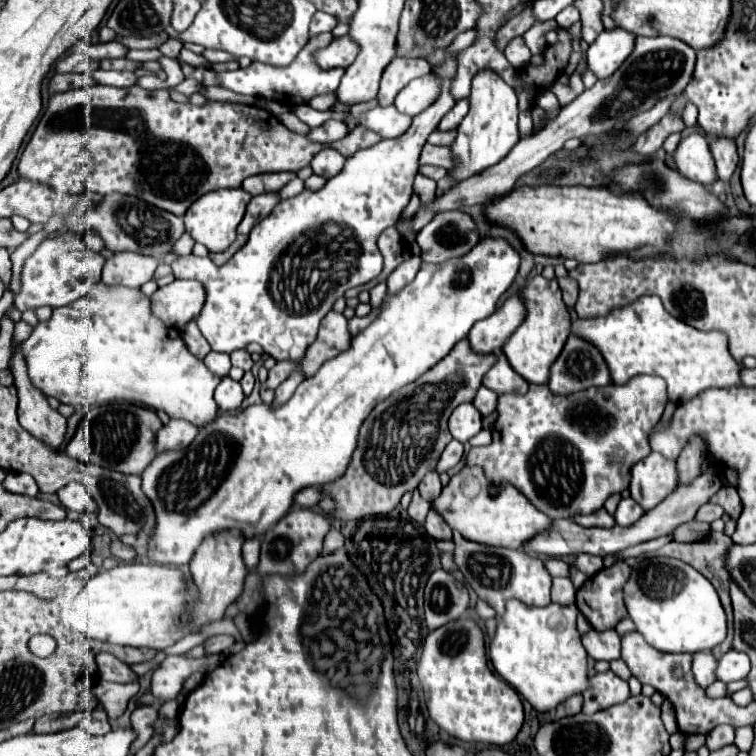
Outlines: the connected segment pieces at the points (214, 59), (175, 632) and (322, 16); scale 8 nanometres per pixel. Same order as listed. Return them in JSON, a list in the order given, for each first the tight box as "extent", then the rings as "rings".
[{"extent":[203,49,235,63],"rings":[[[205,49],[205,51],[203,51],[203,57],[205,57],[209,63],[225,63],[225,61],[233,61],[233,59],[235,59],[233,55],[227,55],[227,53],[215,51],[215,49]]]},{"extent":[61,563,187,651],"rings":[[[153,563],[117,565],[109,571],[99,571],[85,583],[81,593],[61,609],[61,623],[95,641],[161,651],[183,633],[177,615],[185,605],[187,593],[179,569]]]},{"extent":[311,11,337,37],"rings":[[[317,11],[315,17],[313,17],[313,21],[311,21],[311,37],[319,35],[323,31],[331,31],[333,27],[337,27],[337,19],[331,17],[331,15],[327,15],[327,13]]]}]

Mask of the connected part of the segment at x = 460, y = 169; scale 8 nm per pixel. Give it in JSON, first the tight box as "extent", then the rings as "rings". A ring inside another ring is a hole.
{"extent":[447,71,519,183],"rings":[[[479,71],[473,79],[471,89],[471,109],[467,117],[457,127],[457,137],[451,143],[453,153],[453,167],[447,171],[453,183],[479,175],[481,171],[489,169],[493,163],[499,163],[519,141],[517,131],[517,95],[513,87],[509,87],[499,75],[493,71]]]}

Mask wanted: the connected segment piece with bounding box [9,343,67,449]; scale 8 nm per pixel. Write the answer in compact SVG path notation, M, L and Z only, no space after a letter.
M13 343L11 373L15 377L15 387L19 393L19 423L37 439L57 449L63 443L67 419L47 403L47 397L33 387L33 381L27 373L27 361L19 349L19 343Z

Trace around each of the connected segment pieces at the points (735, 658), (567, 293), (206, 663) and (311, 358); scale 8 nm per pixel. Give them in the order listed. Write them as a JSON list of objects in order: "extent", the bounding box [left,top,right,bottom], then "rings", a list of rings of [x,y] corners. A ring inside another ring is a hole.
[{"extent":[713,649,749,683],"rings":[[[731,649],[723,657],[719,657],[713,673],[723,683],[745,679],[747,673],[749,673],[749,657],[745,653],[737,653],[737,651]]]},{"extent":[559,275,579,307],"rings":[[[567,275],[567,277],[561,277],[561,279],[559,279],[559,287],[561,287],[561,291],[563,291],[563,301],[565,301],[565,305],[567,305],[567,307],[573,307],[575,301],[577,301],[577,295],[579,295],[579,285],[577,285],[577,281]]]},{"extent":[151,655,221,701],"rings":[[[171,655],[165,657],[165,661],[155,669],[153,679],[151,679],[151,693],[157,699],[171,701],[179,695],[183,681],[199,671],[199,673],[209,673],[221,663],[221,655],[205,655],[201,659],[187,659],[181,655]]]},{"extent":[301,311,351,377],"rings":[[[329,311],[321,321],[321,329],[315,343],[307,349],[301,361],[305,375],[311,377],[327,359],[345,351],[349,347],[349,341],[351,341],[351,335],[347,333],[347,323],[343,313]]]}]

